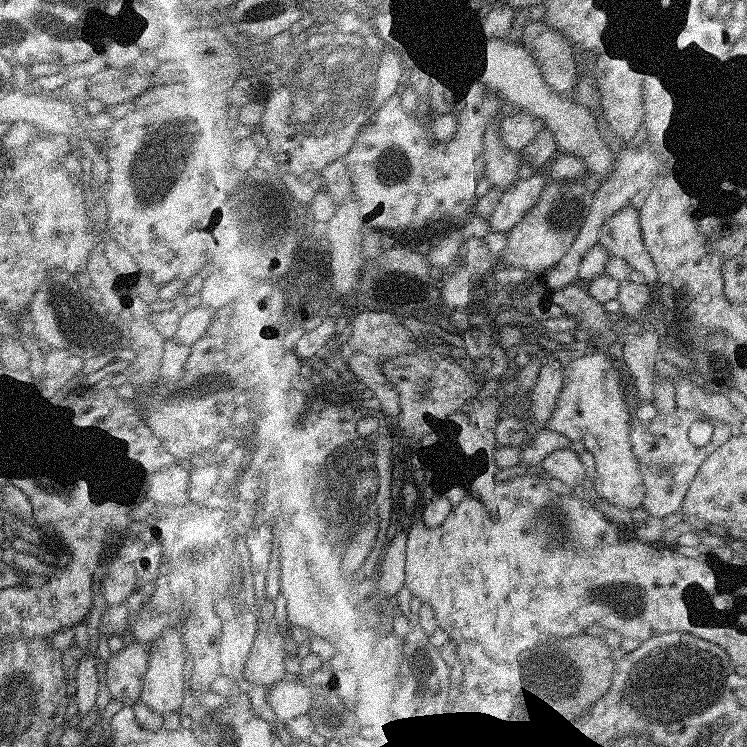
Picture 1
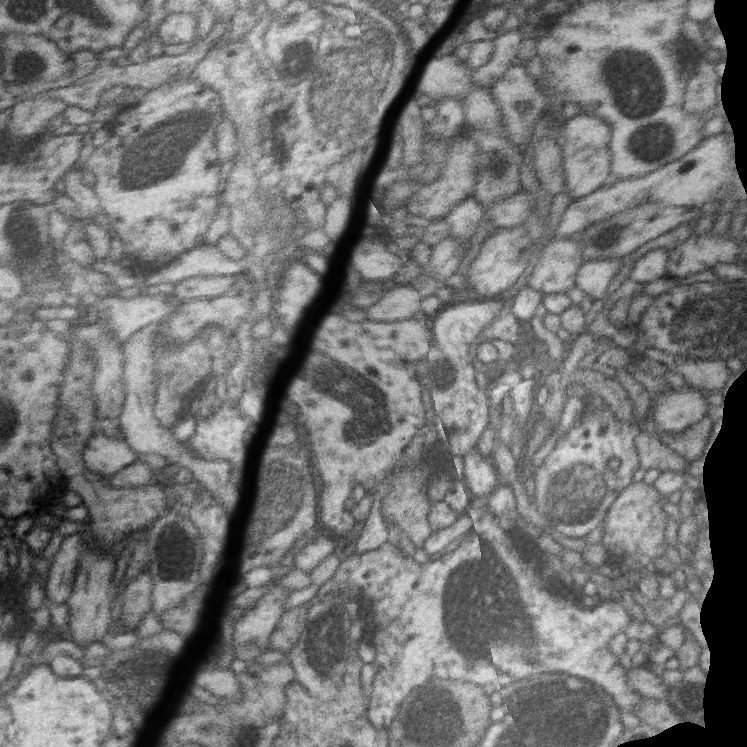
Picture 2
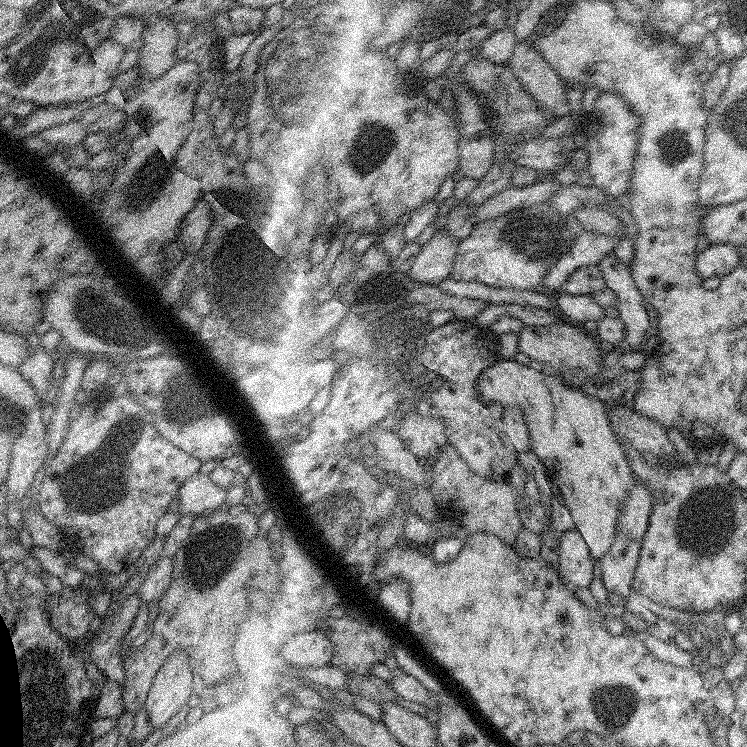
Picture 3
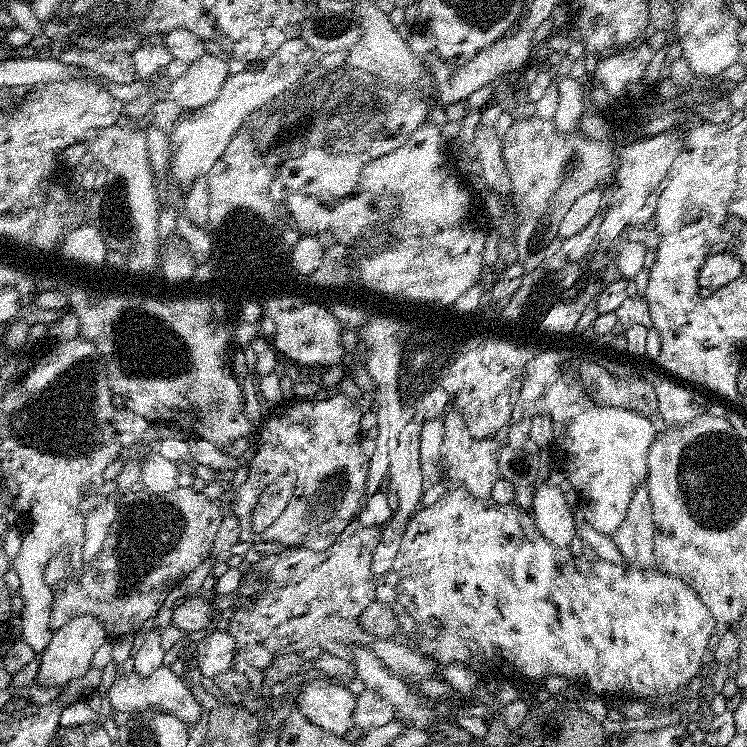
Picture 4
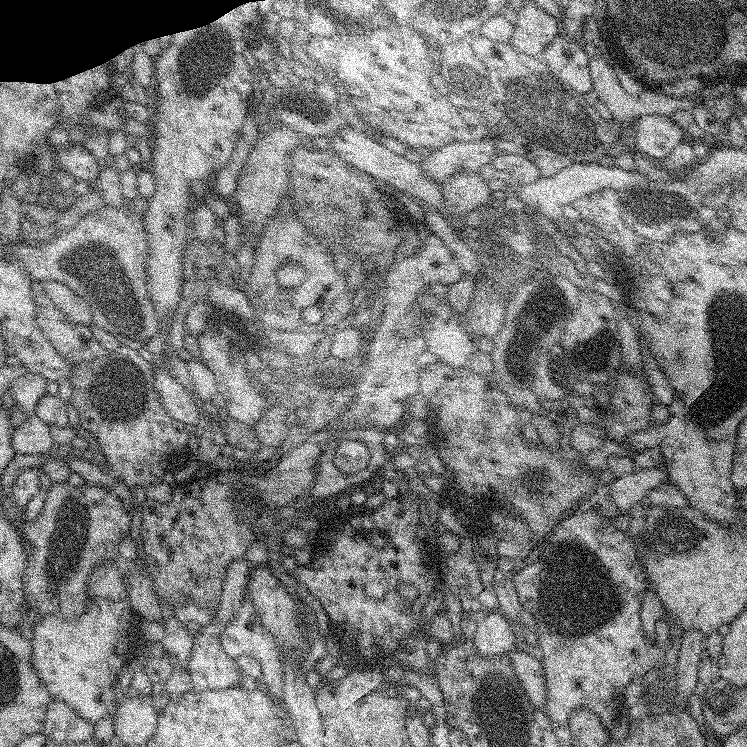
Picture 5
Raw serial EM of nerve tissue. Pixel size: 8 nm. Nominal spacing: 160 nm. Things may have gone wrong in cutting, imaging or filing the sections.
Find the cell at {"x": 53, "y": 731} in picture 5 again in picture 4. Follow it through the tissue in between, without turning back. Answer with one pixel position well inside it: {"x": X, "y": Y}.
{"x": 636, "y": 543}

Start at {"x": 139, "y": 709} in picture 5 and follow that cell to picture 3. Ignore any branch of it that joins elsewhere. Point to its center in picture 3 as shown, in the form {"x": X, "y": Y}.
{"x": 577, "y": 564}

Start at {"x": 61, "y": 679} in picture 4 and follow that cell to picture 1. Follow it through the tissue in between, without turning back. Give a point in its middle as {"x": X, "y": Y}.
{"x": 162, "y": 693}

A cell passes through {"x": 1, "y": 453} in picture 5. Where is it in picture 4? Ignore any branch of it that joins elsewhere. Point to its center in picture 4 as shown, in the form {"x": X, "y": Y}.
{"x": 703, "y": 338}

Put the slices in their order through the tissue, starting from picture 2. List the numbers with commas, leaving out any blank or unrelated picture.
2, 1, 3, 4, 5

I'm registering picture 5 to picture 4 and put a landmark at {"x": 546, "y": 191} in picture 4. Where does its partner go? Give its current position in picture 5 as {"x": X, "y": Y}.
{"x": 127, "y": 286}

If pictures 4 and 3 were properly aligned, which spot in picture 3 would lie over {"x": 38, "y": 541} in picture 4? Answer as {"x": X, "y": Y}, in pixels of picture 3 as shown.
{"x": 115, "y": 612}

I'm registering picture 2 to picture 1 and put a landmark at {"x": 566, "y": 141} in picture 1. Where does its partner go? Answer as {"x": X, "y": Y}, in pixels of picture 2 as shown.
{"x": 530, "y": 185}

